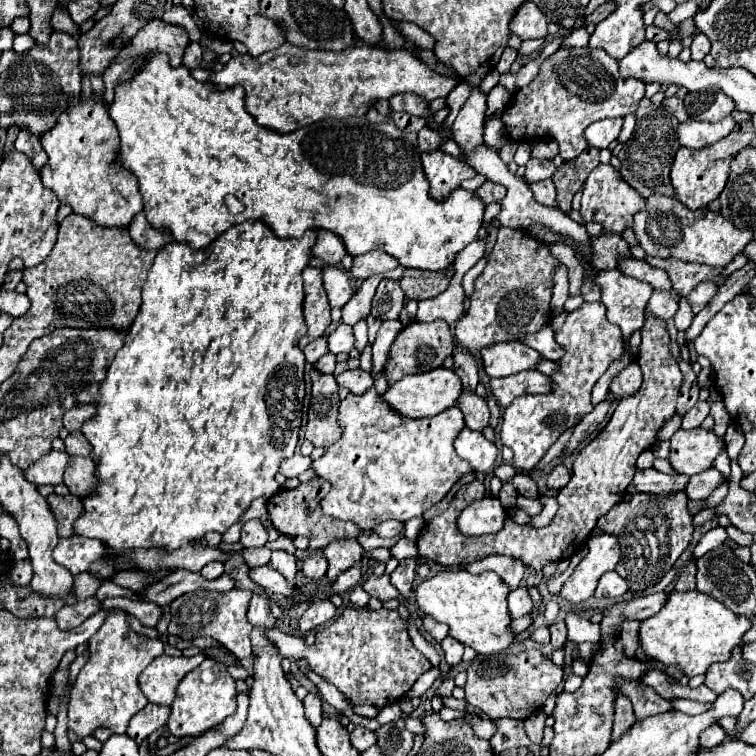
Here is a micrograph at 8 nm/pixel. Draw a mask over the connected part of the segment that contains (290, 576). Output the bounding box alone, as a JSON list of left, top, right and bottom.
[270,549,300,585]

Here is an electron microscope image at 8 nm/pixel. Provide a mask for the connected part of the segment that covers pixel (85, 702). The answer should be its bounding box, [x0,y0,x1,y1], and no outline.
[68,609,164,739]

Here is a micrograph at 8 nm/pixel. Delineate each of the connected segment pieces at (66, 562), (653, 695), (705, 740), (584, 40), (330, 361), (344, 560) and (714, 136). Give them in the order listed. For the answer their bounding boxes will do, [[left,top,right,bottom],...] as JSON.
[[52,535,108,575],[614,677,672,719],[700,725,726,751],[562,27,588,47],[314,353,336,373],[324,541,364,583],[678,115,734,149]]

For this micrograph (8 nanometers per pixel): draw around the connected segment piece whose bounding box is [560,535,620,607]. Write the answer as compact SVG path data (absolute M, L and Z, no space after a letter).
M594 535L588 539L588 555L578 563L574 573L560 589L560 597L576 607L594 595L598 577L612 571L620 561L620 547L612 535Z

